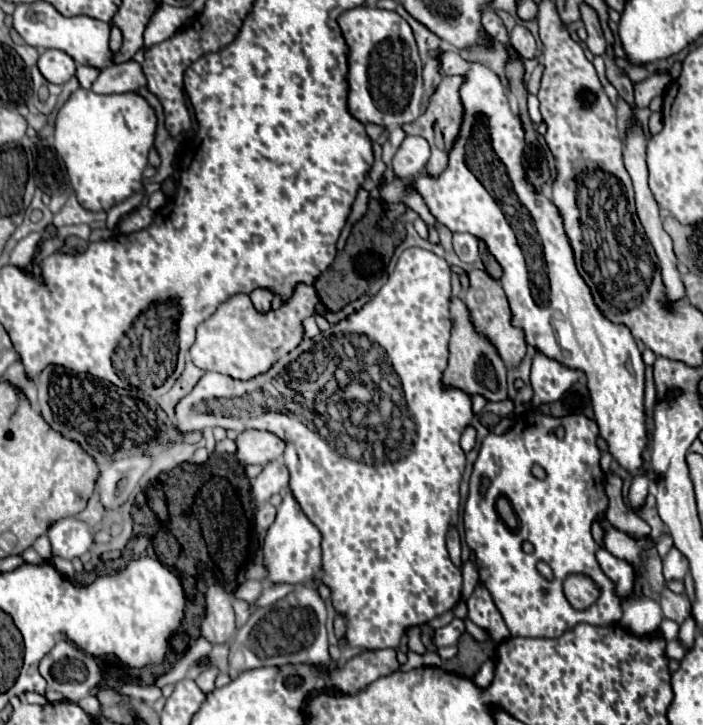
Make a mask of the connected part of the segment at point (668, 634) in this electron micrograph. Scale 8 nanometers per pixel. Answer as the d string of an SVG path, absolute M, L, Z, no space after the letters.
M664 619L662 625L658 627L658 631L664 635L666 641L672 641L678 637L678 631L680 631L680 625L676 621L670 621L670 619Z

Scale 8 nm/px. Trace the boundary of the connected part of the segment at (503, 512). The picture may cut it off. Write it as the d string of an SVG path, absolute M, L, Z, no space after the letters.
M500 497L496 501L496 511L498 511L500 519L506 523L506 527L510 527L510 529L518 527L518 517L514 515L514 509L512 509L512 505L510 505L510 501L506 497Z

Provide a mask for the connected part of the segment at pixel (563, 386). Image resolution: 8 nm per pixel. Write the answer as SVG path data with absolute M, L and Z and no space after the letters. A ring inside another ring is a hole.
M536 353L530 373L530 383L534 387L534 397L532 397L534 407L540 403L558 401L578 381L578 377L580 371L568 369L558 361L548 359L542 353Z

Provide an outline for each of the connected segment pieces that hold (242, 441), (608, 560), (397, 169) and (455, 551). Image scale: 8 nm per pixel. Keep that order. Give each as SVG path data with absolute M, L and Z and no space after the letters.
M242 431L238 433L236 439L238 451L236 457L238 461L246 463L246 465L266 465L274 459L280 459L284 455L286 443L282 443L282 439L278 439L278 435L270 433L270 431Z
M596 553L596 557L598 557L602 571L616 583L616 593L620 597L626 597L632 591L632 585L634 585L634 569L630 567L630 563L616 559L614 555Z
M408 135L392 159L394 175L398 179L412 179L412 177L420 175L426 167L428 157L430 157L430 147L428 147L426 139Z
M451 527L446 538L447 549L450 555L451 561L457 567L462 565L461 561L461 541L459 533L455 527Z

